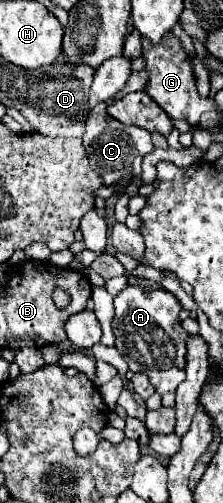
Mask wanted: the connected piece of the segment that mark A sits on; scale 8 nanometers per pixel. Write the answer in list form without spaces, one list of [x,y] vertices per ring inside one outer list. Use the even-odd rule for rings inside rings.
[[[129,284],[115,296],[115,348],[125,356],[131,372],[143,370],[149,376],[161,396],[175,392],[185,380],[185,338],[189,338],[189,332],[181,326],[181,310],[183,306],[179,298],[163,288],[147,290],[143,286]]]

